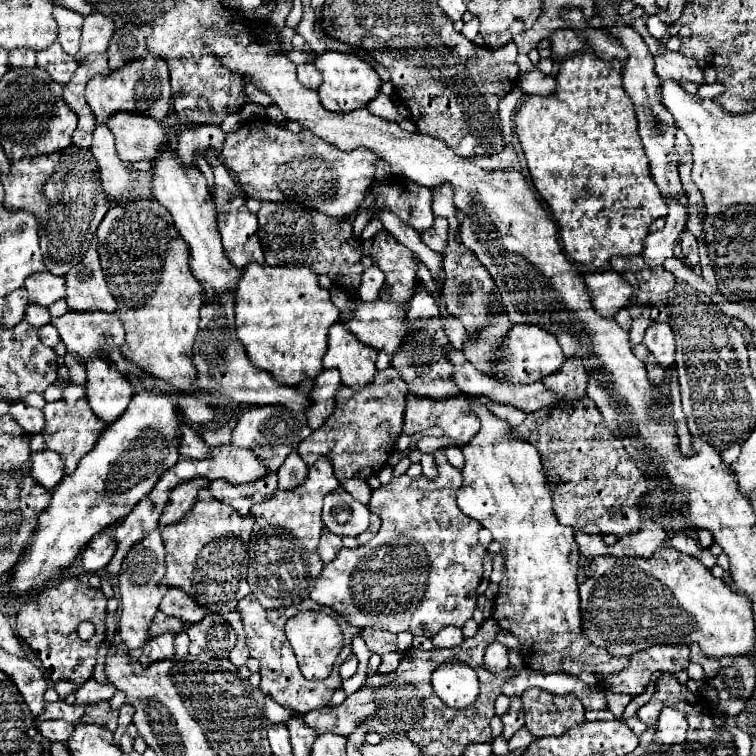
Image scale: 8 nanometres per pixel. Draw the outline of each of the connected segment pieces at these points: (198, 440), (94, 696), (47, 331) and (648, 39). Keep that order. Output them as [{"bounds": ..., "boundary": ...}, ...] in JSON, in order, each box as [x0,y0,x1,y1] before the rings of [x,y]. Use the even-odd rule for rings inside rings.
[{"bounds":[179,424,211,458],"boundary":[[[181,424],[179,426],[179,454],[191,456],[191,458],[203,458],[211,448],[203,442],[203,438],[191,428]]]},{"bounds":[75,678,115,706],"boundary":[[[93,678],[87,680],[87,682],[75,692],[77,704],[83,704],[83,706],[97,704],[97,702],[101,702],[101,700],[109,702],[109,700],[113,698],[113,694],[115,694],[115,686],[111,686],[109,682],[107,682],[107,684],[99,684],[99,682],[95,682]]]},{"bounds":[39,324,59,348],"boundary":[[[51,324],[41,326],[41,328],[39,328],[39,340],[41,340],[45,346],[53,348],[53,346],[59,342],[59,334],[57,334],[55,326],[51,326]]]},{"bounds":[629,18,705,84],"boundary":[[[637,18],[629,22],[631,28],[635,28],[641,38],[645,40],[645,44],[649,46],[653,58],[655,58],[655,70],[659,74],[659,78],[663,80],[675,80],[675,82],[695,82],[695,84],[705,84],[705,76],[703,70],[695,64],[693,58],[685,58],[681,52],[671,52],[671,50],[663,50],[661,42],[655,40],[647,28],[645,28],[645,20]]]}]

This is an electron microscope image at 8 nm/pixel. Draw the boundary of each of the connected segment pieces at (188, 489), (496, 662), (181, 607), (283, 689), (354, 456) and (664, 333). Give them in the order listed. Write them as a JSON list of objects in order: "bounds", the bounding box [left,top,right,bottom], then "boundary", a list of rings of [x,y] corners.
[{"bounds":[159,478,209,526],"boundary":[[[195,478],[195,480],[189,480],[189,482],[183,482],[183,484],[175,486],[169,494],[167,506],[165,506],[165,510],[161,514],[161,520],[159,520],[159,526],[175,524],[193,506],[193,502],[197,498],[197,492],[201,488],[207,488],[207,486],[209,486],[207,478]]]},{"bounds":[483,642,509,672],"boundary":[[[493,642],[491,646],[487,646],[485,650],[485,660],[483,660],[483,666],[491,672],[503,672],[507,666],[509,666],[509,660],[507,660],[507,648],[499,642]]]},{"bounds":[159,588,205,624],"boundary":[[[175,588],[167,590],[167,594],[161,600],[159,610],[163,614],[167,614],[167,616],[181,618],[185,624],[199,622],[201,616],[203,616],[203,612],[205,612],[201,606],[195,606],[195,602],[191,602],[191,598],[187,598],[183,594],[183,590],[175,590]]]},{"bounds":[237,594,341,714],"boundary":[[[249,594],[245,596],[239,604],[237,604],[237,612],[241,616],[243,628],[247,632],[247,644],[251,648],[251,656],[259,660],[261,664],[261,690],[263,694],[271,696],[277,704],[285,706],[285,708],[293,708],[299,710],[301,714],[309,712],[309,710],[317,710],[329,704],[333,692],[341,685],[341,678],[330,675],[322,682],[311,682],[307,678],[303,678],[303,674],[299,672],[299,666],[295,662],[295,654],[285,638],[285,622],[295,614],[295,610],[313,610],[313,602],[311,600],[303,600],[295,606],[289,608],[279,608],[279,610],[267,610],[259,604],[259,600]]]},{"bounds":[299,366,407,482],"boundary":[[[391,366],[387,370],[379,370],[375,380],[359,392],[341,386],[335,394],[335,412],[319,430],[311,434],[311,438],[305,438],[299,444],[299,456],[307,462],[307,466],[313,466],[321,456],[329,458],[337,480],[343,482],[349,478],[369,480],[377,476],[389,460],[393,444],[401,434],[405,400],[407,384]]]},{"bounds":[643,324,675,368],"boundary":[[[651,324],[645,332],[643,344],[657,358],[663,368],[673,366],[675,362],[675,338],[669,324]]]}]

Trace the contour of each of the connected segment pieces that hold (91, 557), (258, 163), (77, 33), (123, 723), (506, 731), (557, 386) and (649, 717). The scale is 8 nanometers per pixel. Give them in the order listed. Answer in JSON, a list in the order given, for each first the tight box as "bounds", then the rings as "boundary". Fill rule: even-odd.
[{"bounds":[83,532,117,572],"boundary":[[[107,532],[97,534],[83,550],[83,568],[87,572],[103,570],[111,562],[115,548],[117,548],[117,542],[111,534],[107,534]]]},{"bounds":[221,122,377,218],"boundary":[[[251,122],[245,124],[241,130],[226,134],[225,143],[221,151],[222,163],[228,170],[233,170],[237,180],[241,182],[241,190],[255,200],[271,200],[271,202],[301,202],[307,208],[313,208],[331,218],[347,218],[361,208],[361,202],[369,188],[375,184],[375,164],[377,156],[371,150],[351,150],[343,152],[337,146],[321,140],[319,136],[311,134],[311,130],[303,130],[299,134],[277,126],[273,122]]]},{"bounds":[55,6,83,56],"boundary":[[[55,6],[55,20],[59,24],[59,44],[63,48],[63,52],[67,52],[69,56],[77,56],[79,52],[79,42],[81,42],[81,26],[83,26],[83,16],[67,10],[63,6]]]},{"bounds":[115,706,133,744],"boundary":[[[123,706],[121,708],[121,712],[119,712],[119,726],[117,726],[117,730],[115,730],[115,744],[119,744],[119,740],[121,740],[121,736],[125,734],[125,730],[127,730],[127,726],[131,724],[131,720],[133,720],[133,706]]]},{"bounds":[501,696,523,740],"boundary":[[[513,696],[511,698],[511,706],[501,716],[501,720],[503,720],[503,736],[509,740],[523,726],[523,704],[521,704],[521,696]]]},{"bounds":[543,358,589,400],"boundary":[[[567,358],[555,374],[543,378],[543,384],[551,392],[567,400],[581,400],[585,396],[587,382],[589,382],[589,374],[579,358]]]},{"bounds":[635,674,733,746],"boundary":[[[663,674],[663,676],[659,678],[659,682],[657,682],[657,686],[655,686],[653,700],[647,702],[645,706],[641,706],[635,714],[637,714],[637,718],[641,718],[647,726],[653,726],[653,724],[657,722],[657,716],[659,716],[661,708],[665,708],[665,706],[671,706],[671,708],[675,708],[675,710],[679,710],[679,712],[683,712],[683,714],[687,716],[687,720],[689,720],[687,742],[695,742],[695,740],[697,740],[697,742],[701,742],[703,746],[715,746],[715,742],[733,742],[733,736],[731,736],[729,732],[719,734],[719,732],[713,728],[713,712],[711,712],[709,702],[707,702],[703,696],[689,692],[683,684],[679,684],[679,682],[675,680],[673,674]]]}]

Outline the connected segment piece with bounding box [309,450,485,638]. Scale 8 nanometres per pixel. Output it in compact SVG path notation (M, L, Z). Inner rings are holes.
M435 450L437 478L435 480L411 480L407 474L393 478L389 484L379 486L371 494L369 510L383 518L379 534L367 544L355 550L341 548L335 560L323 566L315 588L311 590L311 600L321 606L329 606L351 626L389 630L389 632L411 632L415 636L433 638L445 626L463 628L463 624L473 616L477 606L477 586L483 580L483 556L485 548L479 544L479 522L467 518L457 506L457 490L463 482L461 472L455 470L443 450Z

